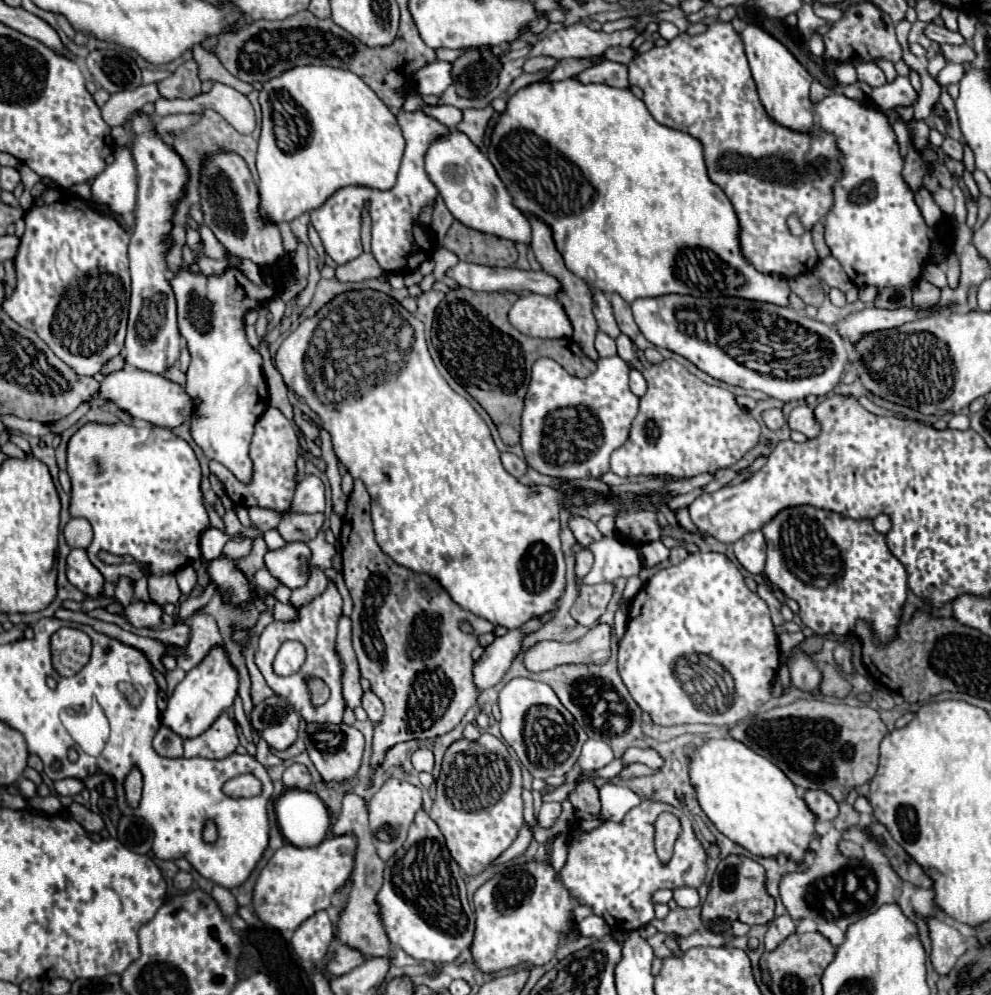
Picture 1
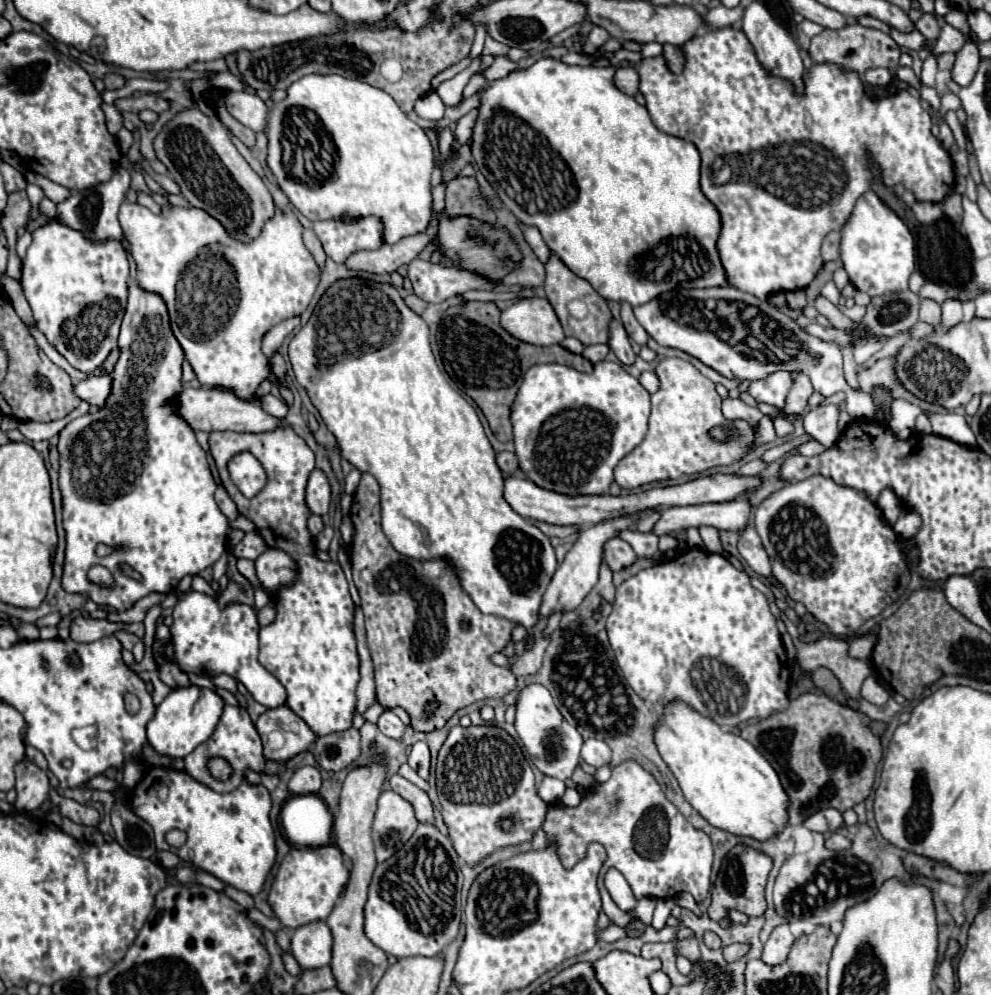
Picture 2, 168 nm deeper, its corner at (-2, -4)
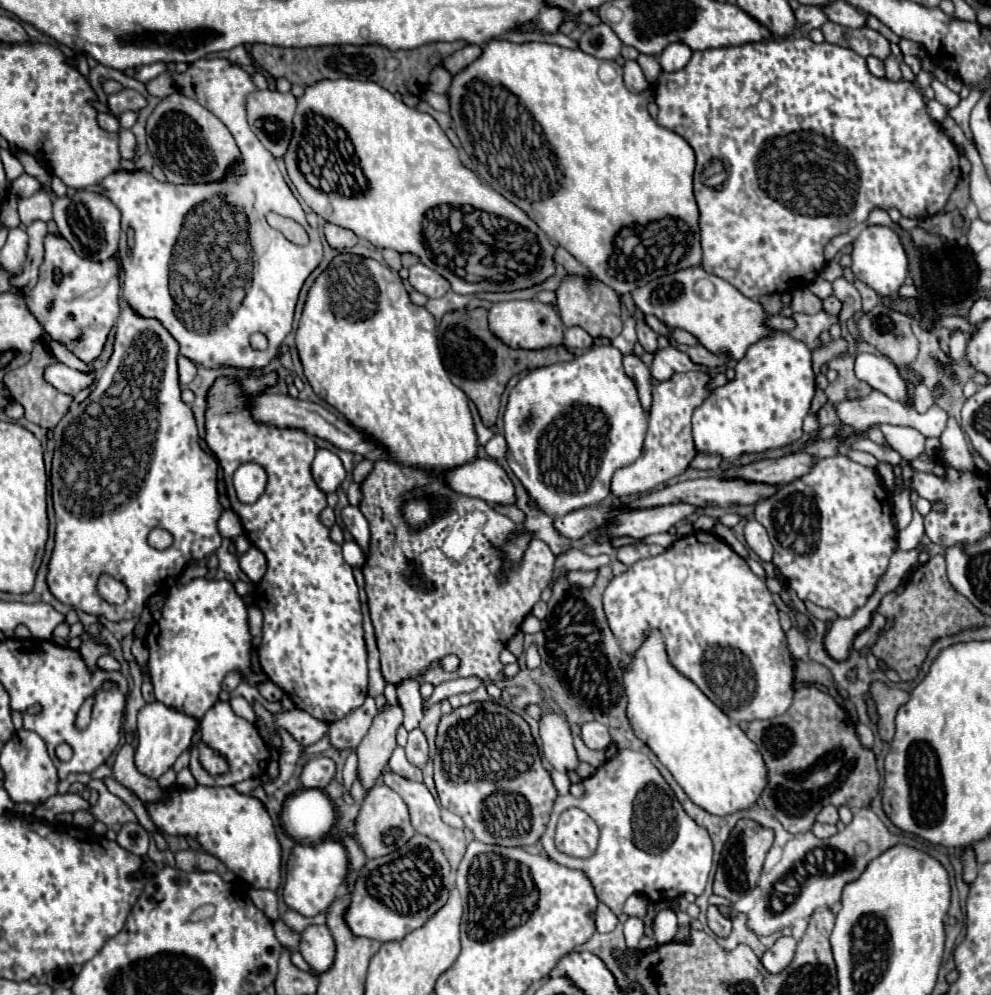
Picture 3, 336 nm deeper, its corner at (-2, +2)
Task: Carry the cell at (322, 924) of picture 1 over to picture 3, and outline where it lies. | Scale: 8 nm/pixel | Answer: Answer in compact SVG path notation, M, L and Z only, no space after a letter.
M309 925L301 933L299 953L317 971L325 973L335 959L335 943L327 925Z

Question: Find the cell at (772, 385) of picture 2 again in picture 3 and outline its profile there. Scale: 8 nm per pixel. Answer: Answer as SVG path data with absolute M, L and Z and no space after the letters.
M775 331L769 339L763 339L763 341L759 341L759 343L755 343L755 345L749 347L749 351L745 353L745 357L743 357L743 359L737 363L737 367L735 367L735 381L729 381L725 387L713 389L711 397L709 397L701 407L695 409L695 413L693 413L693 439L695 439L697 451L699 451L699 453L705 453L705 451L707 451L707 453L719 453L725 461L733 461L733 459L741 457L743 453L759 453L759 451L767 451L767 449L775 449L775 447L789 445L789 443L797 441L797 439L803 435L801 423L803 423L803 417L805 417L807 411L809 411L809 405L811 405L811 401L813 401L813 395L815 395L815 375L813 375L813 369L811 369L811 351L807 349L805 343L791 339L791 337L789 337L787 333L783 333L783 331Z

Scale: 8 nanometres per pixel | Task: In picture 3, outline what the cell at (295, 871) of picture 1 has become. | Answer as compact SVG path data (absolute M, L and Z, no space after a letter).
M325 839L321 843L297 843L291 849L289 861L287 861L287 879L283 887L283 901L289 909L301 913L303 917L315 917L319 913L325 913L325 909L333 903L339 887L345 883L349 873L347 863L347 851L343 843Z

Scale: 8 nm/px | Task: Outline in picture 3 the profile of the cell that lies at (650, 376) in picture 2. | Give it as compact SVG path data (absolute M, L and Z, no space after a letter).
M669 345L661 351L655 353L655 359L649 367L651 377L657 381L667 381L673 373L681 373L681 371L707 371L703 365L693 363L685 353L681 353L677 347Z

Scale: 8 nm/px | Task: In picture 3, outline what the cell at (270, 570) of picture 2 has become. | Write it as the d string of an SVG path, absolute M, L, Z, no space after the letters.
M251 547L245 555L241 555L239 565L253 583L257 583L265 575L265 555L257 547Z

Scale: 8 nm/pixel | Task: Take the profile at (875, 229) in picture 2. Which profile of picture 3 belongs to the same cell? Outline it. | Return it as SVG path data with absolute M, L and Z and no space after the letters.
M867 225L857 235L857 239L853 241L851 259L853 259L851 271L853 271L855 279L863 281L865 285L875 289L879 295L897 293L899 287L905 283L905 277L907 277L907 271L909 271L907 255L905 255L905 249L901 245L899 235L885 225Z

